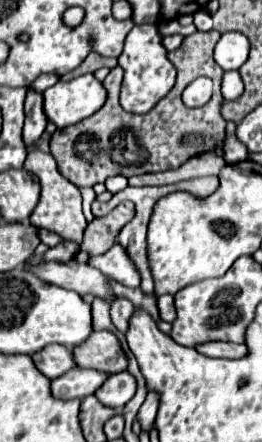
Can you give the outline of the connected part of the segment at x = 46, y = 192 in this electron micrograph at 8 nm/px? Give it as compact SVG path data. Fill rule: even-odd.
M38 149L30 151L26 161L24 161L24 169L38 175L40 177L40 185L42 185L42 193L40 193L40 201L30 217L30 223L36 223L36 227L48 229L58 233L60 237L74 241L74 243L82 243L84 237L84 229L86 229L86 219L82 215L82 197L80 197L80 189L76 185L72 185L68 179L62 177L62 173L58 171L56 159L50 153L40 153Z

